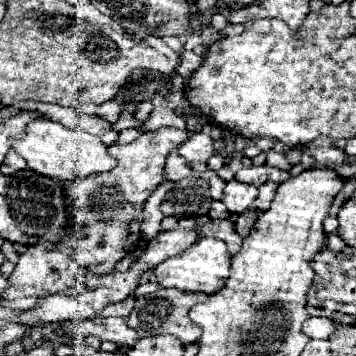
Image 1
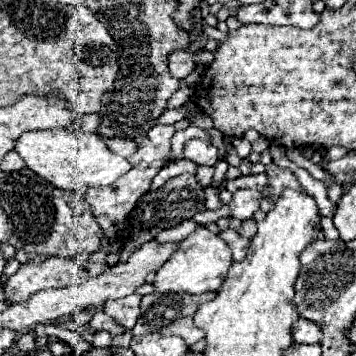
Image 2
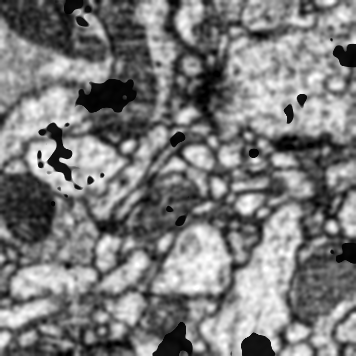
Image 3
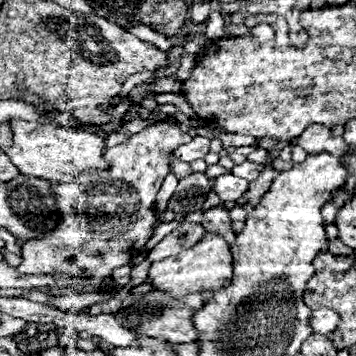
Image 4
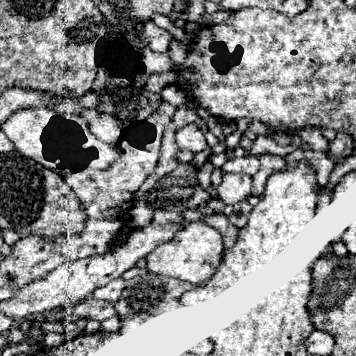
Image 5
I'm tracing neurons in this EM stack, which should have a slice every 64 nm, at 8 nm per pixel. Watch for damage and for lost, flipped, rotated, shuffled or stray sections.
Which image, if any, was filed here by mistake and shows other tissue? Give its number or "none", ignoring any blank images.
none

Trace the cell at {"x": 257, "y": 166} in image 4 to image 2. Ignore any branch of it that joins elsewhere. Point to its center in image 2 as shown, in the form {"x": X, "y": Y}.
{"x": 258, "y": 182}

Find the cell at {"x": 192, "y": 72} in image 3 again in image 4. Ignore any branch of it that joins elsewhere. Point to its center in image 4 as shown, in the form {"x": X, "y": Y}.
{"x": 75, "y": 60}

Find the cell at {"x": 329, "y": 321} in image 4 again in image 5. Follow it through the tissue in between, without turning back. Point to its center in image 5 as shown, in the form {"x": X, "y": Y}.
{"x": 318, "y": 343}

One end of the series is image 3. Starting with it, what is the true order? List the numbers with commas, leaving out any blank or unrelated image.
3, 2, 5, 1, 4

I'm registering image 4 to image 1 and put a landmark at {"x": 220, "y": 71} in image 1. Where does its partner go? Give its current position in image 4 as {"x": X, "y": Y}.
{"x": 219, "y": 74}

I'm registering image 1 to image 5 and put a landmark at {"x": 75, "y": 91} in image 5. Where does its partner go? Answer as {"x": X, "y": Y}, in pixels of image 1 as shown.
{"x": 86, "y": 108}

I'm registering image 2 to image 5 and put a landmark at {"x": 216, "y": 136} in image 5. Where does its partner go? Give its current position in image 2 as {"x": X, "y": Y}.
{"x": 226, "y": 151}

